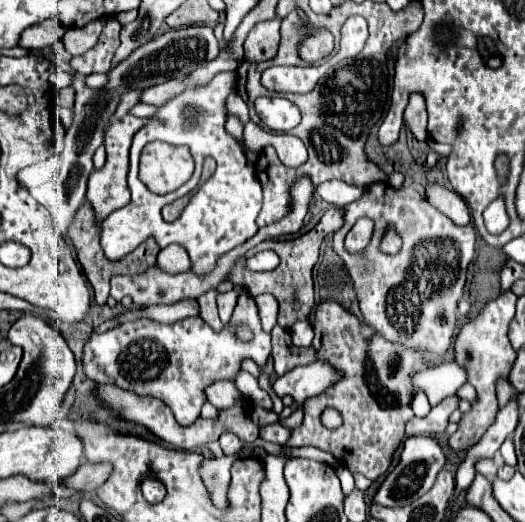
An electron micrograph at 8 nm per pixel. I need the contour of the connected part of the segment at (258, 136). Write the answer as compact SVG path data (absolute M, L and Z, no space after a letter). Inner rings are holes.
M253 122L245 124L245 128L243 128L243 140L245 140L245 146L251 152L255 152L255 154L261 152L265 146L273 146L273 134L265 132L263 128L259 128Z

